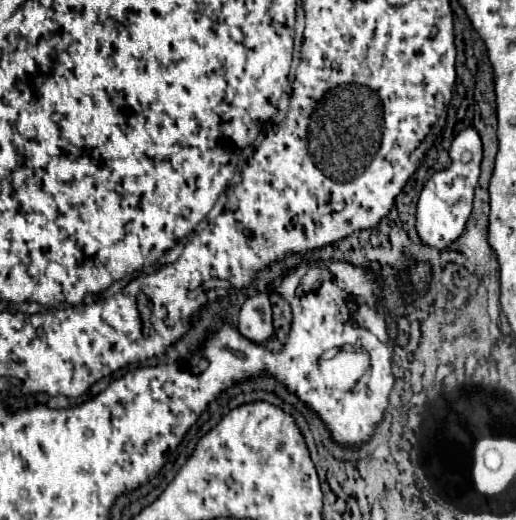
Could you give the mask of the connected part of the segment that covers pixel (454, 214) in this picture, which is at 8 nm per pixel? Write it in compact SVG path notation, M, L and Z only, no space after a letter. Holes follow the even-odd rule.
M465 128L463 132L457 134L457 138L451 144L449 150L451 156L451 166L433 174L429 178L429 182L425 184L419 202L417 202L417 232L421 236L421 240L437 250L447 248L453 240L457 240L457 236L463 232L465 228L465 220L469 218L471 212L471 204L473 204L473 190L477 186L477 174L479 174L479 166L481 166L481 138L475 130ZM465 152L471 152L471 160L463 162L461 156Z

